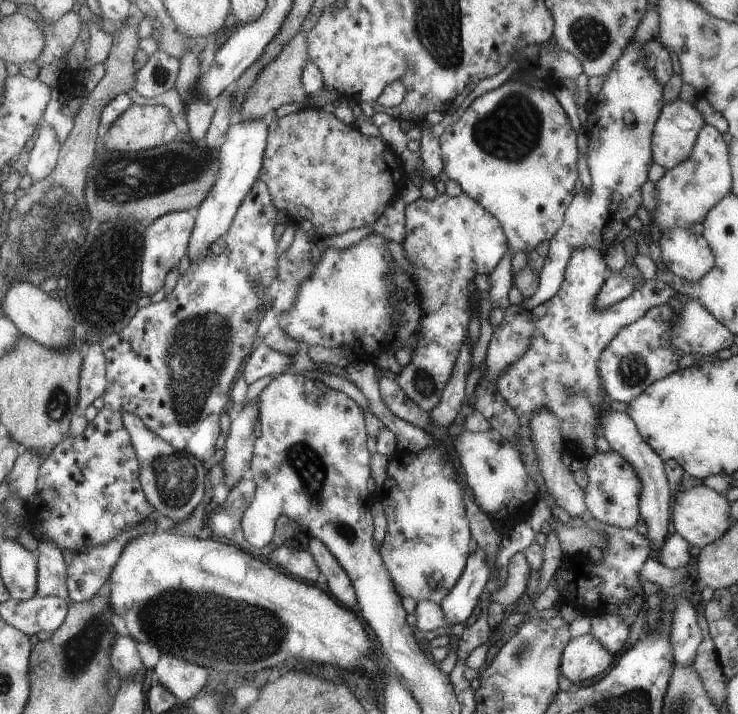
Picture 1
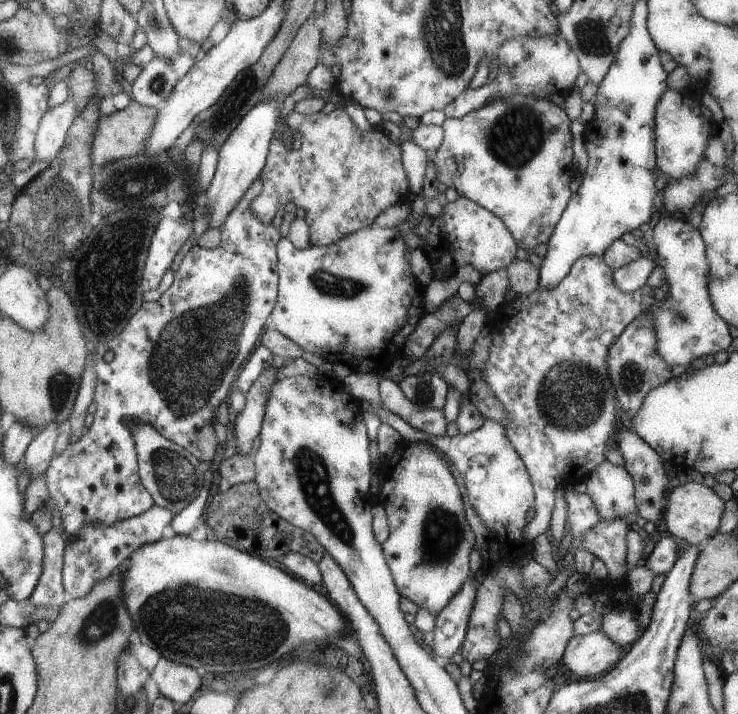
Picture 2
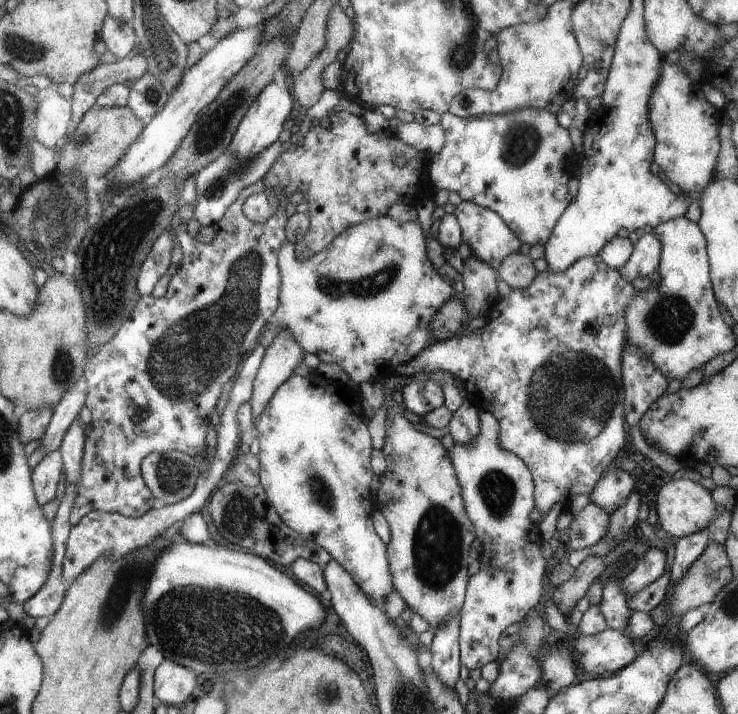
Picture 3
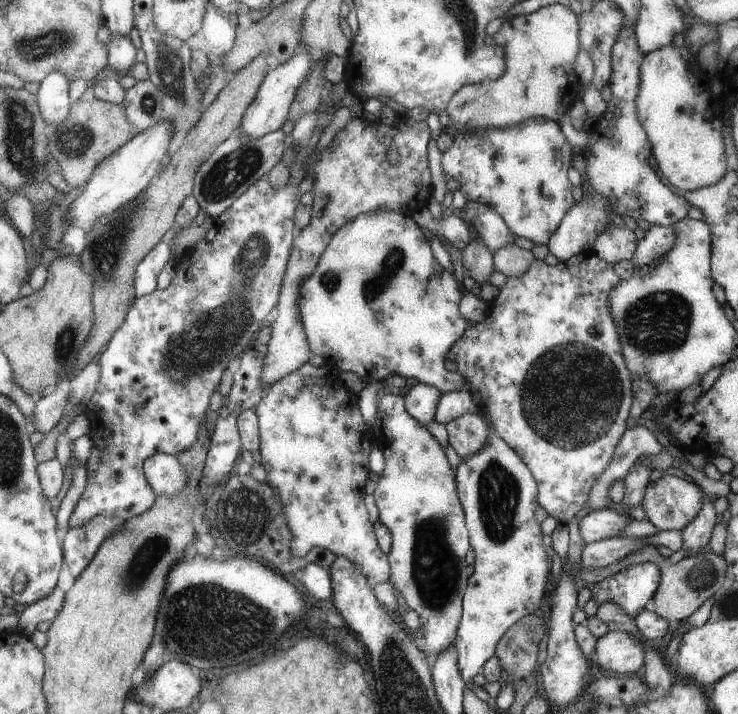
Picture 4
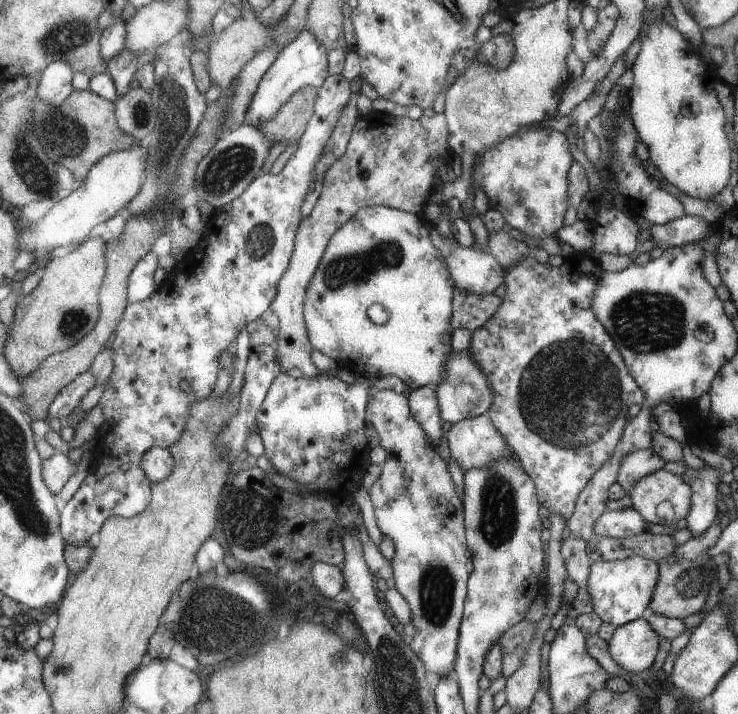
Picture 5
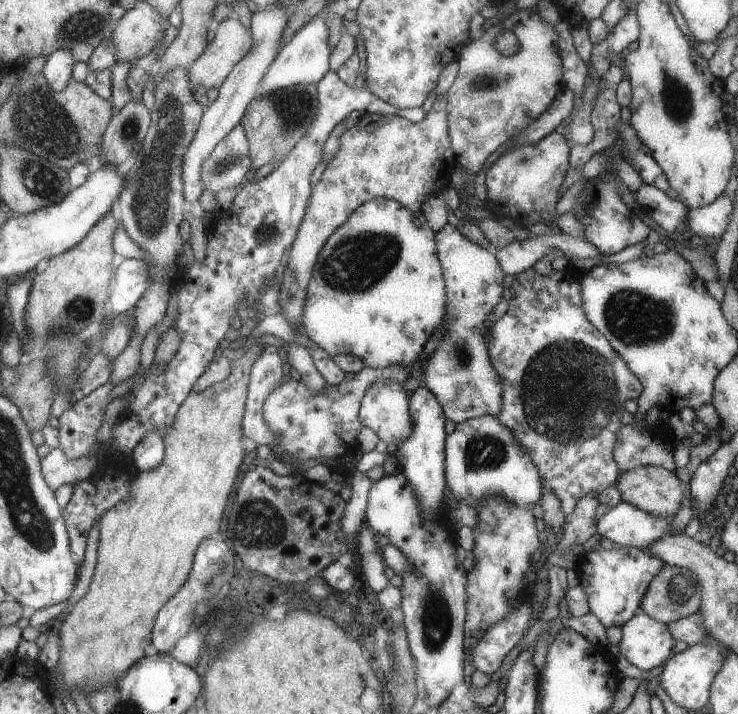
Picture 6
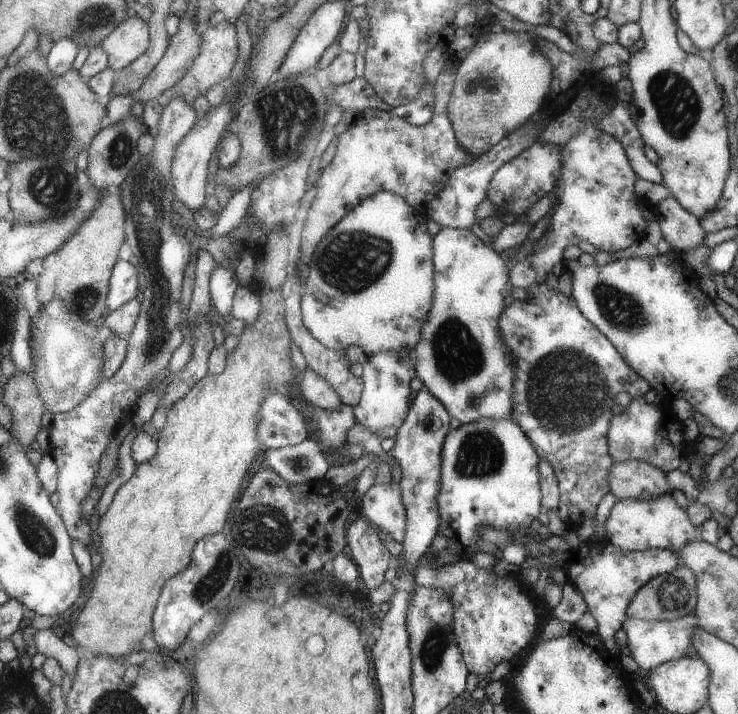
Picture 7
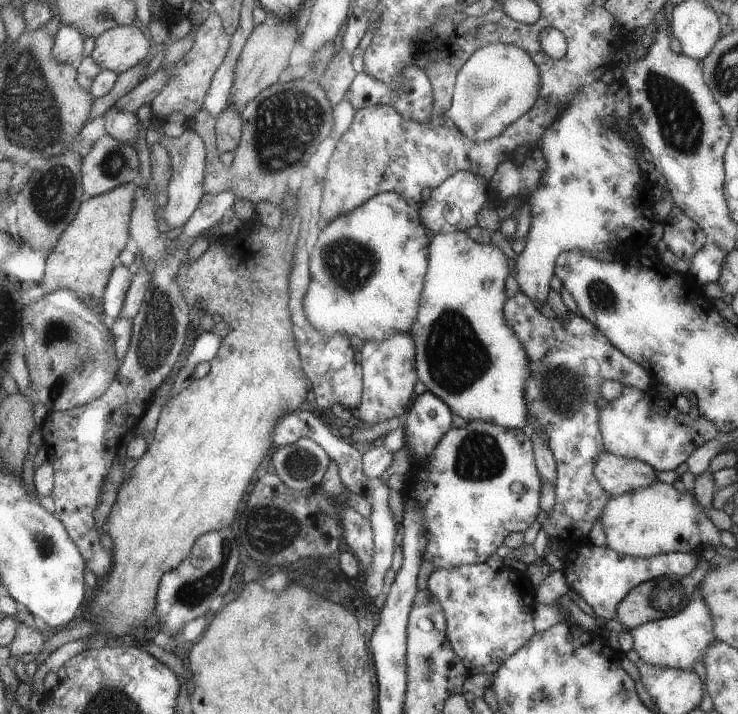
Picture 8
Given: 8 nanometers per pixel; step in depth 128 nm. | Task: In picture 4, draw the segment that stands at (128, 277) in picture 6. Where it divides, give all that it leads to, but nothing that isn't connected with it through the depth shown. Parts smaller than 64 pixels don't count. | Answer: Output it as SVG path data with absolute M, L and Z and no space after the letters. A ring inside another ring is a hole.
M163 239L154 245L153 250L138 264L134 272L134 293L137 297L149 294L156 289L156 276L171 256L170 244Z

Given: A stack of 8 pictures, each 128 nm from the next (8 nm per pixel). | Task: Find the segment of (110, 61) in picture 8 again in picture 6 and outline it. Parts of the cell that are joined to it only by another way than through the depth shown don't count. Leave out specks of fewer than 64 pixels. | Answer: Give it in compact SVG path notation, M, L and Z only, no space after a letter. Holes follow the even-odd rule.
M137 1L116 22L111 34L117 61L132 62L151 52L163 38L169 22L147 2Z

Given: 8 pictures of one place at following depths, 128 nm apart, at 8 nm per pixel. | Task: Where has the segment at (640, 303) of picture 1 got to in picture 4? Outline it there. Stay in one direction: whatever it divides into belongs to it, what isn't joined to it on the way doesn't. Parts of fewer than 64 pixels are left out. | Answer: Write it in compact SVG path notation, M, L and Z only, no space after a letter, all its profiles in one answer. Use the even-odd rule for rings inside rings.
M590 249L581 251L578 255L571 256L570 259L557 261L554 266L545 265L543 261L534 258L523 275L507 277L507 282L503 288L499 289L497 297L491 301L488 315L480 323L467 327L465 334L446 352L447 358L454 364L455 372L468 381L468 384L480 395L479 411L481 415L489 418L495 434L506 441L522 457L527 468L534 473L534 479L538 482L539 506L557 522L565 525L585 506L586 498L589 496L595 479L606 470L613 458L619 439L625 434L627 410L634 398L631 374L625 366L619 337L615 324L613 324L610 307L607 304L610 290L619 284L619 281L612 264L607 264L604 260L599 259ZM615 420L617 420L617 434L615 434L615 438L607 438L607 432Z

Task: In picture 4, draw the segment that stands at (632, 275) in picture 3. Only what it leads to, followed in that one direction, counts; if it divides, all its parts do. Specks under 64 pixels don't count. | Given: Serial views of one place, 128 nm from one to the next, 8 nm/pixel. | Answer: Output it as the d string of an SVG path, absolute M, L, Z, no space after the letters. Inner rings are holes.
M657 225L645 231L630 258L635 270L646 269L647 265L651 264L653 260L665 255L674 246L675 240L677 240L677 234L672 226L662 227Z

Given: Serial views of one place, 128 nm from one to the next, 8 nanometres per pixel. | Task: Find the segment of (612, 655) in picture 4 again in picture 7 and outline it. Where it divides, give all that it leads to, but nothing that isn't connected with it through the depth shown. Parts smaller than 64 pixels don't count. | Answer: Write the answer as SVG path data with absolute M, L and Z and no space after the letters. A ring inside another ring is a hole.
M693 613L672 621L643 620L627 617L621 628L626 634L626 647L636 662L639 673L643 674L658 664L678 659L685 655L687 646L693 643L693 634L698 630L697 617Z

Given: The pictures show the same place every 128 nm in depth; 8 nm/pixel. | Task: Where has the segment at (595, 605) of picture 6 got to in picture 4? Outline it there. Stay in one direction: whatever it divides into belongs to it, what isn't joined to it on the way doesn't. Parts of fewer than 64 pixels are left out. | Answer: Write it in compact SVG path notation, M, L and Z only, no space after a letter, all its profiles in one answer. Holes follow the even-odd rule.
M653 562L628 566L624 570L591 586L592 597L598 605L603 601L615 603L633 617L653 594L660 581L660 570Z

